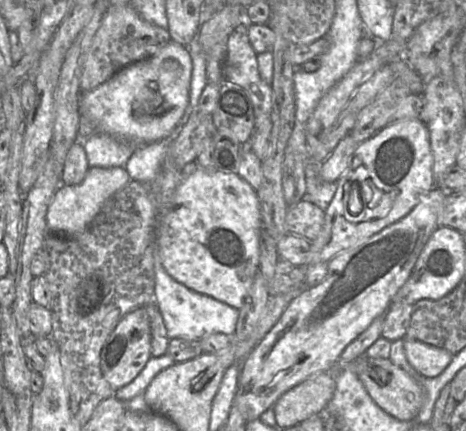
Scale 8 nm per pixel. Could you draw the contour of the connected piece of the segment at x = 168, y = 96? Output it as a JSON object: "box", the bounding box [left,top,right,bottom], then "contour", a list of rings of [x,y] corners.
{"box":[79,42,192,146],"contour":[[[172,42],[155,57],[122,69],[103,85],[82,94],[79,118],[87,118],[97,133],[120,137],[139,146],[169,139],[190,115],[192,72],[188,48]]]}

